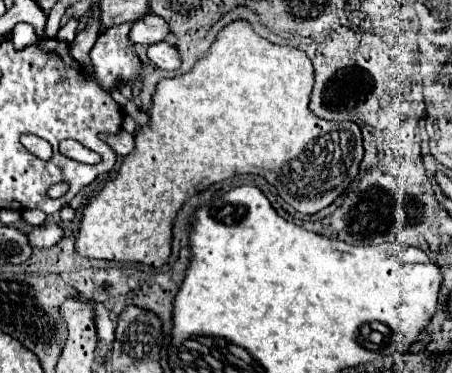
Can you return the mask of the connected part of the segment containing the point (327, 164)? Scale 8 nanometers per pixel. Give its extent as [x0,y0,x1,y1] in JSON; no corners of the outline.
[75,21,363,267]

